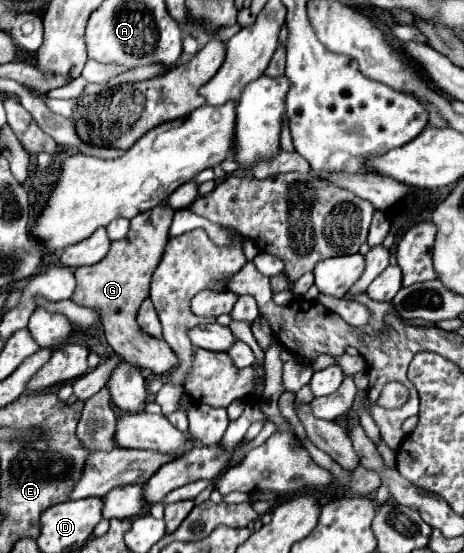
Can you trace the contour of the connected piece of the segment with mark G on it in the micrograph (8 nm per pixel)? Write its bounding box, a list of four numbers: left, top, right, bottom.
[71,201,177,375]

